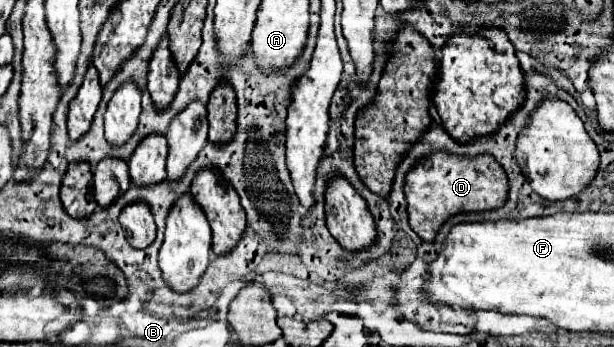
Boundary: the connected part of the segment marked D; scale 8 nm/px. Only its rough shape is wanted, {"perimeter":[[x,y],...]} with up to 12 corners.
{"perimeter":[[434,150],[404,184],[426,242],[446,218],[504,204],[492,154]]}

